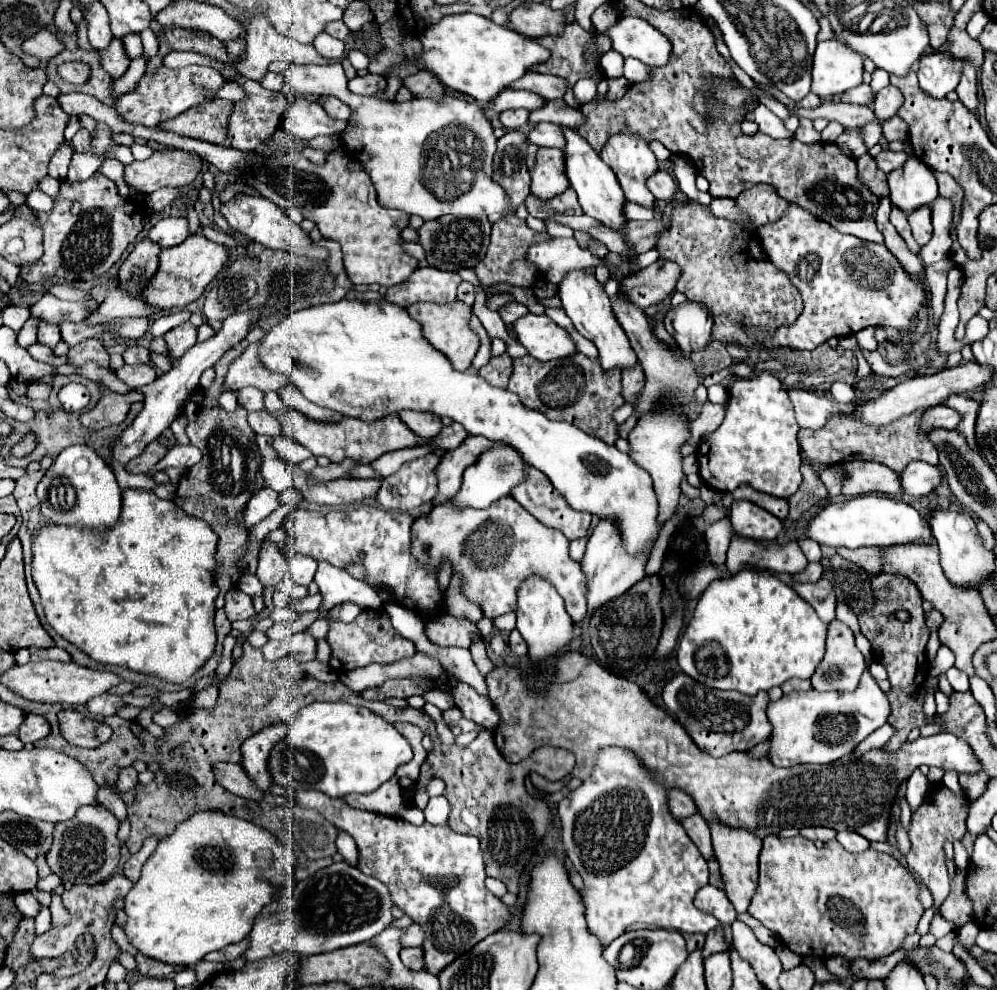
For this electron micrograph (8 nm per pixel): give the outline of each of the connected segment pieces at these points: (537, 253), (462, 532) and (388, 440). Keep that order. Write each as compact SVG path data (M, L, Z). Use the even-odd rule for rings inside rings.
M551 238L549 242L535 244L529 250L529 258L551 284L559 284L571 270L597 266L601 262L589 250L579 248L575 238Z
M511 496L499 498L487 510L455 510L449 502L435 506L429 514L419 516L413 522L411 554L423 564L427 572L439 572L441 562L451 562L451 572L461 580L461 592L479 608L483 616L497 618L501 614L517 610L517 590L529 576L541 576L555 586L565 602L565 608L573 622L581 622L587 614L587 576L581 564L569 556L569 540L553 528L543 526ZM483 524L489 524L479 530ZM473 534L485 534L481 538L481 550L471 550L469 542Z
M291 408L285 412L275 412L275 416L283 424L283 434L301 442L305 448L309 448L313 452L313 456L327 456L331 462L341 462L345 458L351 458L351 460L357 460L361 464L371 464L373 460L377 460L379 456L383 456L387 452L395 452L401 448L411 448L411 446L421 446L421 444L429 442L429 440L413 434L399 420L399 416L385 416L383 420L375 420L375 422L363 422L357 418L343 418L337 424L313 422Z

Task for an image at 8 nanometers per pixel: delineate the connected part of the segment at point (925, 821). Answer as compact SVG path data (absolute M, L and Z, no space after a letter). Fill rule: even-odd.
M938 785L933 790L931 796L927 798L915 812L909 824L909 838L911 838L911 852L907 854L907 866L921 876L923 884L931 890L935 898L935 914L943 900L949 894L949 876L947 876L947 866L945 866L945 852L943 844L953 842L965 836L965 820L968 817L969 801L963 796L953 794L944 785Z

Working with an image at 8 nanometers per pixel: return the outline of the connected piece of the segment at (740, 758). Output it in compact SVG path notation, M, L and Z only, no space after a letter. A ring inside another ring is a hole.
M567 652L559 664L557 664L557 676L553 684L547 688L545 698L537 696L535 692L529 692L527 684L521 680L519 670L505 670L505 668L493 668L487 674L487 684L491 688L489 696L495 704L495 710L501 716L501 722L497 724L493 732L495 746L499 748L501 756L507 762L521 762L531 756L533 750L541 746L557 746L565 748L575 754L577 764L573 768L571 778L585 780L595 764L595 756L603 748L625 748L631 750L641 764L651 772L651 776L657 778L659 784L665 788L679 788L685 790L693 802L697 804L697 812L707 820L719 820L725 826L731 828L743 828L753 832L759 838L765 838L769 834L779 834L783 828L803 828L803 826L827 826L833 830L855 830L861 836L865 836L869 842L885 842L887 834L887 820L891 802L895 800L895 792L901 786L903 780L909 778L913 768L927 764L937 766L941 770L955 770L955 772L967 772L975 774L981 768L981 762L971 752L969 744L949 732L941 732L929 738L917 738L915 742L907 742L897 754L889 754L883 750L871 750L863 756L855 758L853 754L843 756L835 764L827 766L791 766L791 768L775 768L767 758L753 760L745 752L731 752L723 758L707 756L707 752L699 750L691 736L687 736L685 728L675 722L669 714L665 714L661 708L653 706L651 700L645 696L645 692L625 680L609 674L605 668L601 668L595 660L579 654L579 652Z

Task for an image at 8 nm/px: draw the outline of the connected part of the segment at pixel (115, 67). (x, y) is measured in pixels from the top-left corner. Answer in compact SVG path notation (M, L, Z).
M113 38L111 46L107 50L101 50L99 54L101 54L103 68L107 68L107 72L111 72L113 78L123 76L127 66L129 66L129 62L131 62L127 52L125 52L125 48L123 48L123 40L121 38Z

